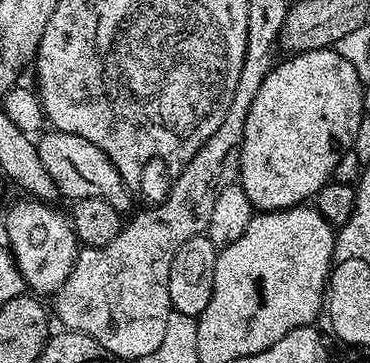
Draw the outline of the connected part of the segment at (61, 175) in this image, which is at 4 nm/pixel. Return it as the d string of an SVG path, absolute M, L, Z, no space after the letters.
M54 128L48 131L48 134L37 138L37 145L41 164L45 164L45 170L55 181L56 191L60 195L64 194L67 200L74 200L80 196L97 196L101 200L109 200L109 204L113 204L113 208L120 212L127 212L131 206L131 198L127 195L128 187L119 174L119 169L109 160L109 156L101 152L101 148L89 144L89 140L81 140L81 136L73 136L69 132L61 132Z

